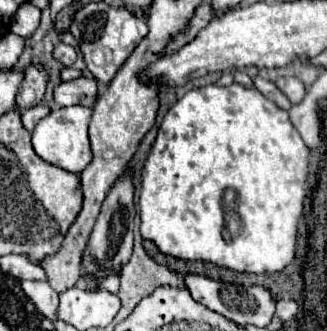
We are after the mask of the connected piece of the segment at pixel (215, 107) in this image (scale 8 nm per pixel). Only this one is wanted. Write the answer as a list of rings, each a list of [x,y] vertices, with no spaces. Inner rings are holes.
[[[230,84],[230,86],[202,86],[196,90],[190,90],[184,94],[184,98],[180,98],[164,116],[156,142],[150,150],[148,162],[144,166],[144,174],[142,174],[142,192],[140,192],[140,232],[144,240],[152,240],[160,252],[182,258],[182,260],[204,260],[204,262],[212,262],[216,266],[224,266],[236,272],[280,272],[284,270],[292,260],[294,260],[294,246],[296,246],[296,228],[302,216],[302,206],[304,206],[304,198],[310,192],[310,168],[308,168],[308,158],[310,158],[310,148],[304,144],[304,140],[300,138],[298,130],[292,126],[290,122],[290,114],[288,110],[278,108],[272,100],[264,98],[256,88],[244,88],[242,84]],[[226,190],[234,190],[238,200],[236,200],[236,208],[234,212],[238,214],[238,228],[228,228],[226,226],[226,240],[224,240],[224,220],[226,220],[226,212],[222,212],[222,198]]]

